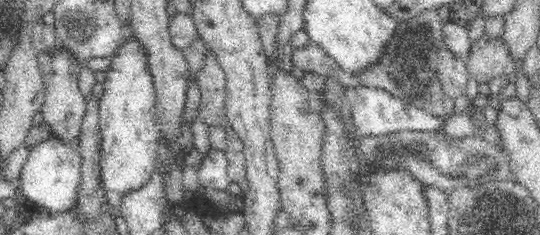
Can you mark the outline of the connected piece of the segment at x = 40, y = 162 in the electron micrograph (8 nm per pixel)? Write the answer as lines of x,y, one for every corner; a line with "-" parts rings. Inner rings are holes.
53,137
30,148
27,160
18,176
21,184
19,189
23,196
37,206
43,206
47,212
63,214
69,211
76,200
79,172
81,172
79,152
78,146
67,147

